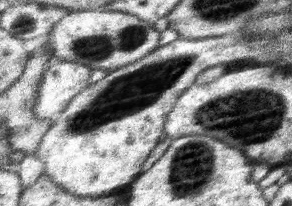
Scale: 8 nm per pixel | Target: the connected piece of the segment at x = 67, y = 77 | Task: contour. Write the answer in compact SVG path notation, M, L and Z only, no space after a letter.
M63 60L63 63L55 65L39 89L35 116L54 121L61 117L71 101L91 84L89 79L93 70L92 66L78 61Z

